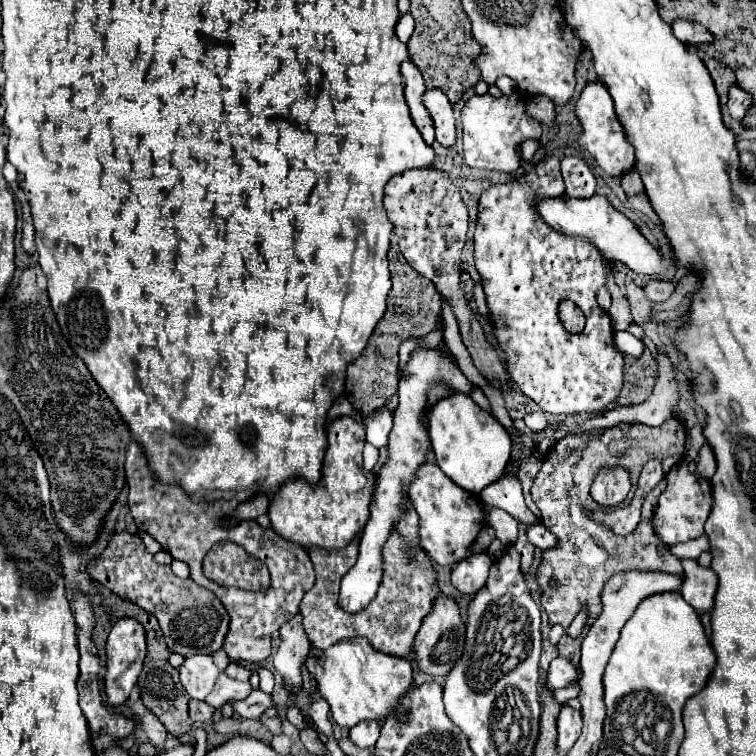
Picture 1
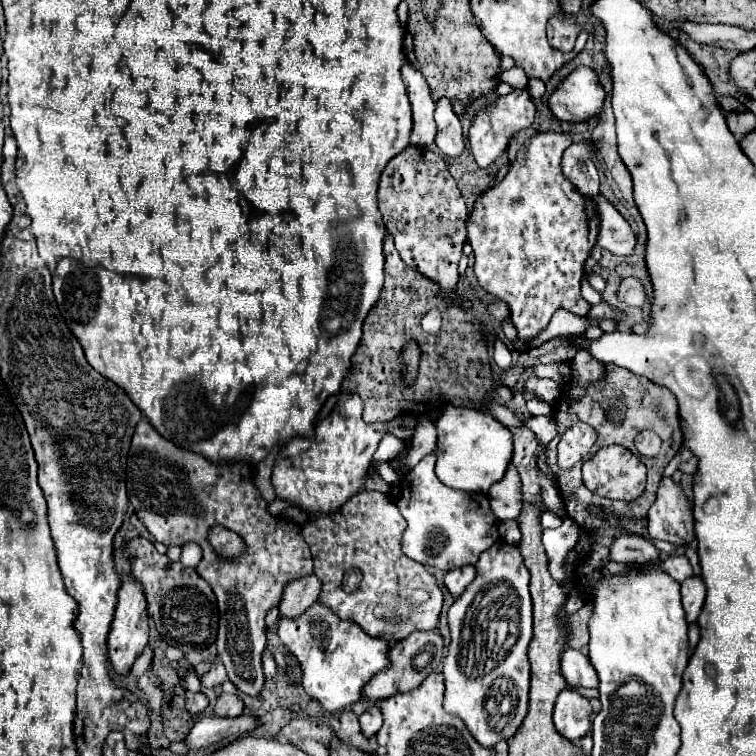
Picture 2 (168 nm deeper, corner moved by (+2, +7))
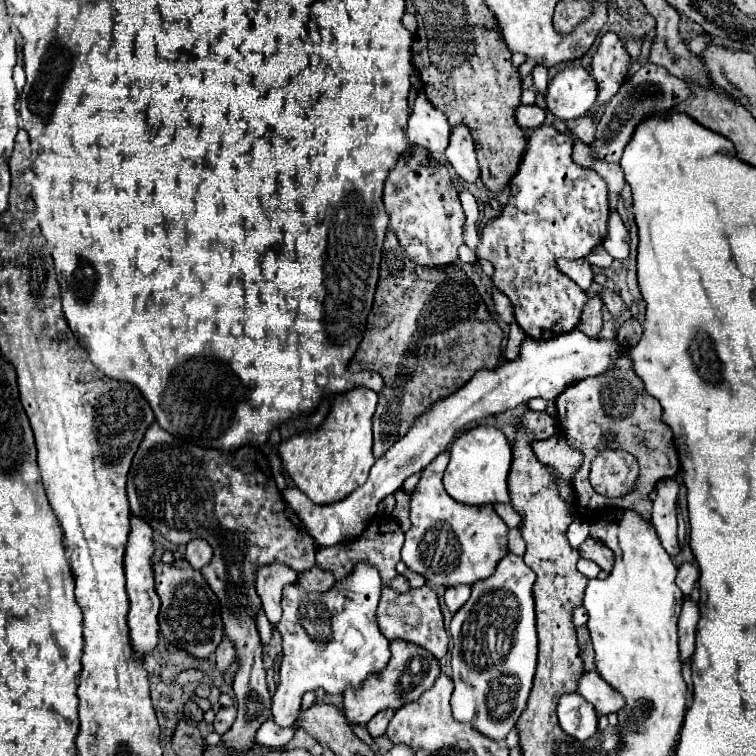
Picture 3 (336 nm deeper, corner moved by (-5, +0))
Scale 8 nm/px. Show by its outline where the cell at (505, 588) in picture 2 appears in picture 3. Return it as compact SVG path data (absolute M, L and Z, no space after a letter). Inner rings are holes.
M508 554L498 562L496 572L490 578L472 584L470 600L454 614L450 622L450 634L454 638L454 648L451 650L451 677L454 680L452 714L458 722L468 722L474 730L492 740L504 740L508 736L508 732L516 726L520 714L524 712L532 690L538 654L534 596L532 596L534 580L536 576L524 564L524 560L516 554Z

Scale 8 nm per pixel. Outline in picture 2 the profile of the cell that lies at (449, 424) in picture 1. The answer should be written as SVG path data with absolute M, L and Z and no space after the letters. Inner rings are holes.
M447 407L435 427L439 433L435 473L441 483L461 491L487 493L493 483L503 479L513 457L513 435L491 413Z

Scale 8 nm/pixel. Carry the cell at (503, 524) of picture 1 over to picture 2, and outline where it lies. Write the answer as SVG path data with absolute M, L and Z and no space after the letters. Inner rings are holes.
M503 521L503 523L499 523L499 533L501 533L501 539L503 541L507 541L509 545L513 543L513 545L517 545L519 543L519 539L521 539L521 531L519 531L519 525L517 525L517 521Z

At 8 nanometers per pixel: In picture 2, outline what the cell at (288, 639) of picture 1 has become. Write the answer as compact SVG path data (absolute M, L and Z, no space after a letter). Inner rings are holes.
M315 573L309 577L301 577L299 581L289 581L285 593L281 595L279 611L283 617L299 617L307 607L311 607L319 599L321 581Z

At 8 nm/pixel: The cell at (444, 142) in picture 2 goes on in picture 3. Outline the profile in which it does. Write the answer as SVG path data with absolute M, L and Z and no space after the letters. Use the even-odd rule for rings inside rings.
M456 124L450 134L450 144L446 148L446 160L452 164L456 174L466 182L476 182L480 176L480 166L476 160L476 146L470 136L468 126Z

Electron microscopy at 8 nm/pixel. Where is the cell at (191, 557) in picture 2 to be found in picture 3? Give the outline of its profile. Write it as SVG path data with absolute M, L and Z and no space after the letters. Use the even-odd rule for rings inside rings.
M200 538L192 540L186 544L186 554L184 558L194 570L202 570L210 560L212 560L212 546Z

